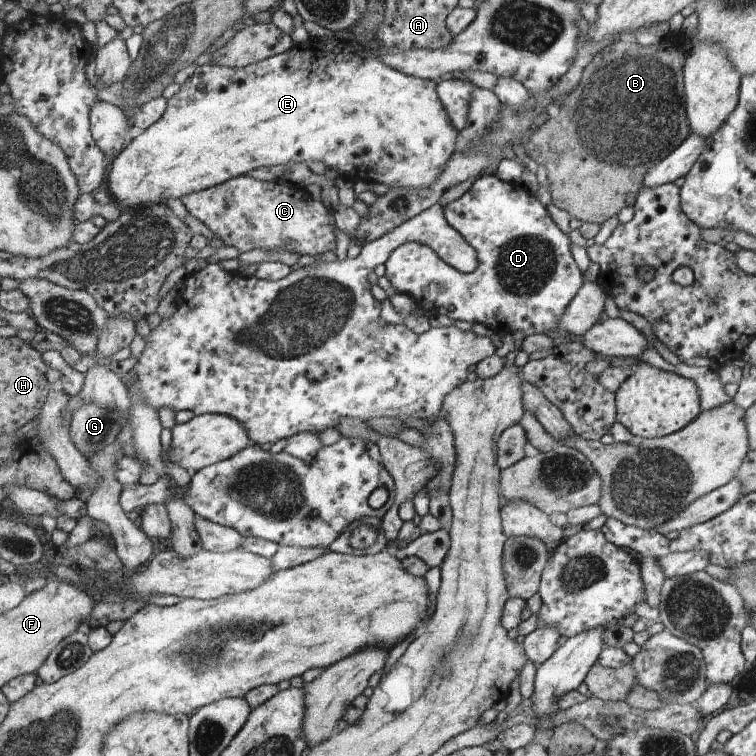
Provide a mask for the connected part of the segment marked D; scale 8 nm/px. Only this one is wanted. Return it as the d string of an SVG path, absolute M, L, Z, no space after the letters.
M496 174L481 176L465 194L444 207L444 214L449 224L478 253L479 267L471 273L456 270L431 247L414 241L397 248L384 265L385 277L396 292L411 297L427 315L445 315L453 322L480 323L502 334L517 331L525 336L543 332L547 332L547 335L558 332L562 338L570 335L560 330L560 319L585 282L581 268L573 260L567 230L561 229L553 221L547 206L543 206L535 194L520 184L499 179Z

